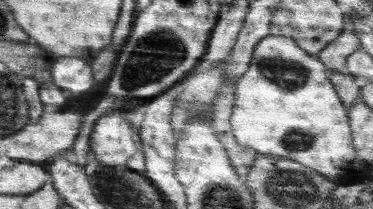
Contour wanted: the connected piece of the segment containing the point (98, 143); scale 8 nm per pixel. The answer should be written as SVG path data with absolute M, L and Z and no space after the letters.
M114 109L97 120L90 134L90 150L99 164L125 165L139 149L138 132L125 120L125 110Z

